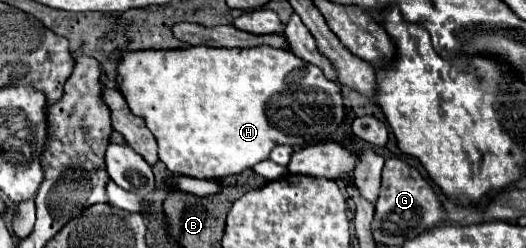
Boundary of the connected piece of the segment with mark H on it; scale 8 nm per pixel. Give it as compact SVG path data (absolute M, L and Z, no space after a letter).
M185 46L185 48L175 48L175 50L141 50L141 52L131 52L123 54L117 66L117 86L121 94L125 96L131 112L139 118L145 120L147 128L153 132L159 144L159 160L167 166L169 172L173 174L187 174L195 178L223 178L229 174L239 174L245 168L253 168L257 162L267 160L269 152L277 144L287 144L291 148L303 148L307 144L317 144L317 130L327 130L329 126L339 126L345 120L345 108L343 108L343 98L339 92L339 86L329 82L321 70L313 68L313 64L303 62L295 54L291 54L285 48L273 48L273 46L257 46L257 48L207 48L207 46Z

